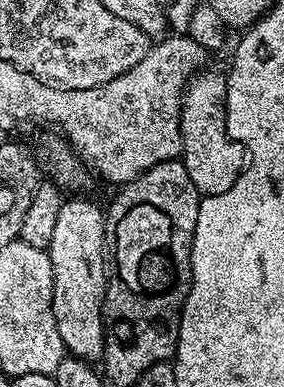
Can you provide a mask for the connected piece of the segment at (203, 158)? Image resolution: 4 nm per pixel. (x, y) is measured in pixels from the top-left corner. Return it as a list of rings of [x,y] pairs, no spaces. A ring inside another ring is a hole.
[[[207,67],[194,74],[182,95],[182,156],[188,179],[199,194],[211,197],[228,191],[248,164],[248,154],[226,130],[226,73]]]

